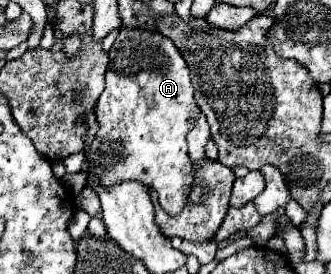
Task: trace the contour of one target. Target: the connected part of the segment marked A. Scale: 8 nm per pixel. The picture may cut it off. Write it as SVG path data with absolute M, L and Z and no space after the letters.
M120 27L120 33L108 51L110 63L106 69L106 89L96 103L96 117L100 129L86 153L86 171L104 179L104 185L116 181L140 181L158 193L158 201L168 215L180 213L188 197L188 185L194 181L190 157L186 153L186 133L192 127L192 117L200 111L194 101L190 83L190 69L176 45L158 31Z

